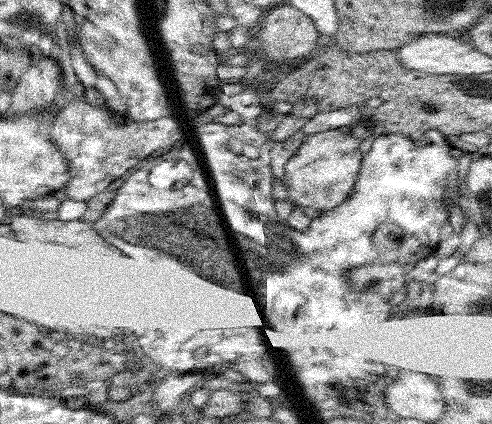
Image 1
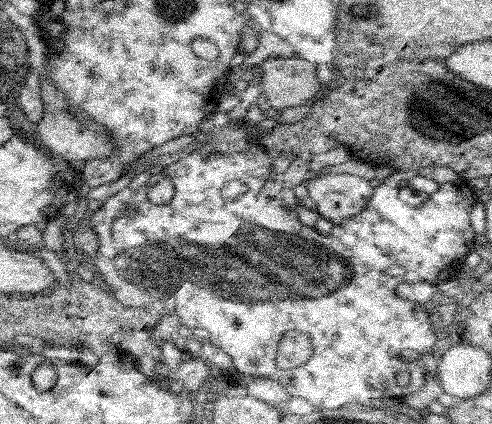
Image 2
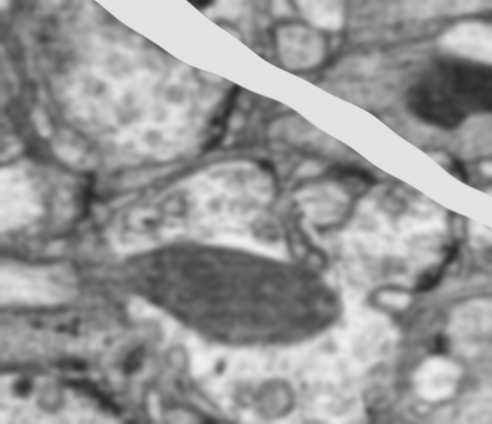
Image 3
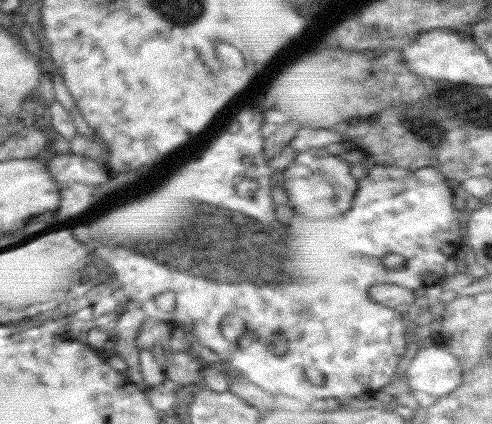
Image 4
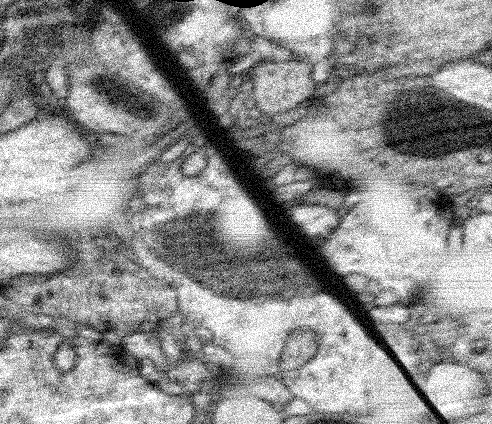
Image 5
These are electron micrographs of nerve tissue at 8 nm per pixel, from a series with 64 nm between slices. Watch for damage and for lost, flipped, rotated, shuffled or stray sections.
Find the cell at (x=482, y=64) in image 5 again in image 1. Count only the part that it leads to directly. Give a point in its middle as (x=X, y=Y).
(x=438, y=54)

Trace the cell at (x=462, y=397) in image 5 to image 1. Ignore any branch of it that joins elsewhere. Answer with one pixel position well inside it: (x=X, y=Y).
(x=418, y=398)

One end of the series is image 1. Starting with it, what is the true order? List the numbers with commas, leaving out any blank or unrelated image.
1, 4, 3, 2, 5

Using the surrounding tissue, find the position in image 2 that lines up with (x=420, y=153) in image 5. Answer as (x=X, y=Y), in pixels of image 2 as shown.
(x=438, y=136)

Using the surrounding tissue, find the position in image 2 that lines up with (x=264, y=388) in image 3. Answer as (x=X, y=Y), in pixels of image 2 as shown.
(x=285, y=337)

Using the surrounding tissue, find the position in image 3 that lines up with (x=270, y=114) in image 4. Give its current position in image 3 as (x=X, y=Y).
(x=274, y=144)

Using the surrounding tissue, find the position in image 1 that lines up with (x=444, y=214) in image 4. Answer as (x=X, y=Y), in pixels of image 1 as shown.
(x=442, y=163)

